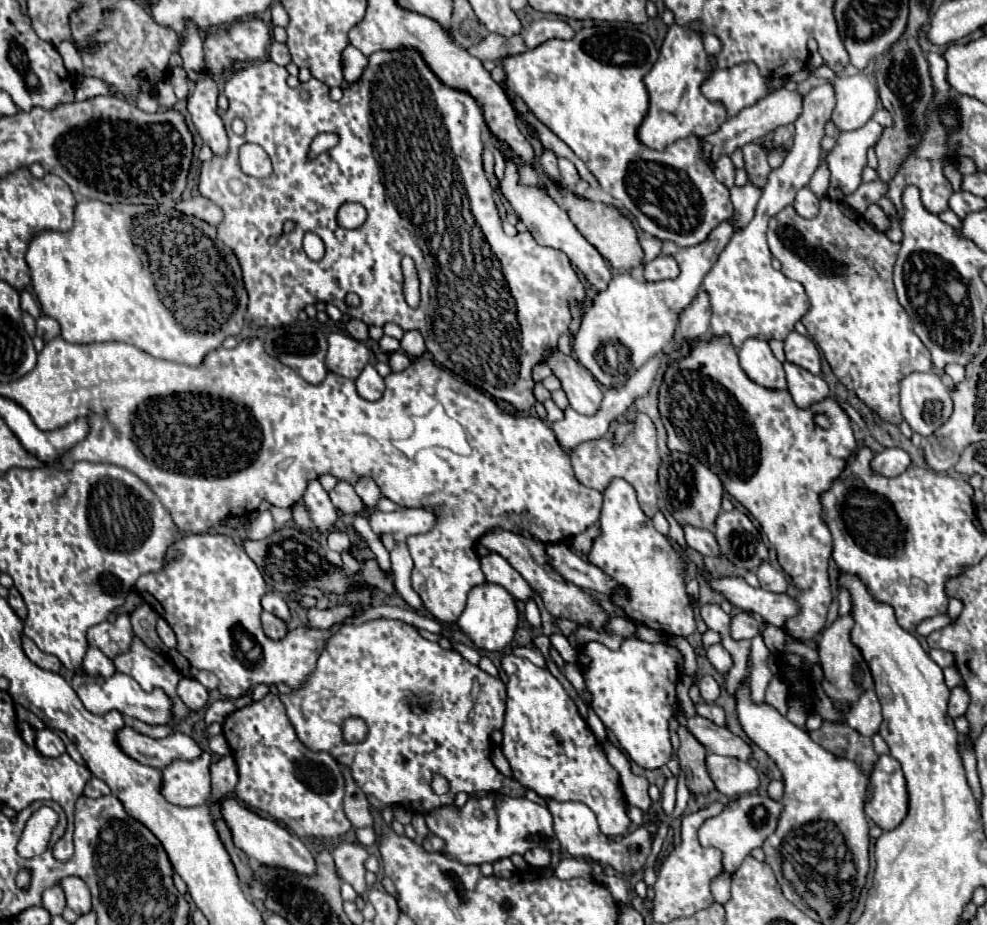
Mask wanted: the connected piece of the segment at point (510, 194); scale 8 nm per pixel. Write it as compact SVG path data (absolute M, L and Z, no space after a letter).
M509 157L505 161L505 177L499 181L499 187L501 187L501 193L505 195L505 199L509 201L511 209L521 217L521 221L525 223L525 227L529 229L529 233L533 235L533 239L539 245L545 245L545 247L553 247L553 249L563 251L571 259L571 263L583 273L583 277L585 277L587 283L591 283L599 291L605 291L605 287L609 285L611 273L609 273L609 267L603 261L601 253L581 235L581 231L569 219L567 211L561 209L549 197L549 193L541 185L523 185L519 181L519 165L515 163L513 157Z

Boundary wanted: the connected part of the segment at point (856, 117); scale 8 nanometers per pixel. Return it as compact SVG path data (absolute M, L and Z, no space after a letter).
M863 73L853 77L833 79L835 89L835 109L833 121L837 129L851 131L863 127L871 115L877 111L879 89L875 81Z

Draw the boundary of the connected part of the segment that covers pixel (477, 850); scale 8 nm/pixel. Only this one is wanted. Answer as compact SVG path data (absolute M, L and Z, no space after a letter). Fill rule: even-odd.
M489 793L485 797L471 797L463 807L441 805L425 813L425 823L429 831L445 841L445 851L449 859L457 859L465 865L495 863L499 859L511 857L515 853L525 853L535 847L547 847L551 853L559 853L559 841L553 833L553 819L549 809L525 799ZM475 811L483 811L485 817L477 819Z

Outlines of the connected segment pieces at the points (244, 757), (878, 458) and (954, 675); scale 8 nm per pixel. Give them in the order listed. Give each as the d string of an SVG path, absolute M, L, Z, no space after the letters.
M267 693L261 701L255 701L243 709L233 711L223 723L223 735L231 747L233 759L237 763L239 783L235 787L235 797L251 807L257 807L277 821L283 821L287 829L291 829L297 837L307 839L333 839L351 829L349 819L343 813L343 795L345 795L345 779L339 763L329 753L313 753L299 739L285 715L285 707L277 695Z
M883 449L879 453L873 455L871 459L871 467L877 475L885 475L885 477L897 477L901 475L907 467L911 465L909 455L903 449Z
M945 667L945 669L943 669L943 675L945 675L945 685L947 685L949 689L963 685L961 673L959 673L955 667Z

